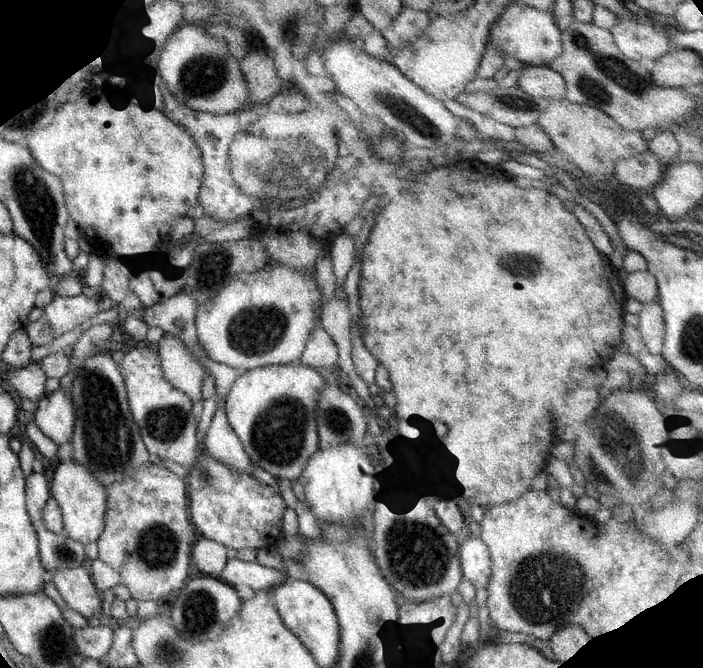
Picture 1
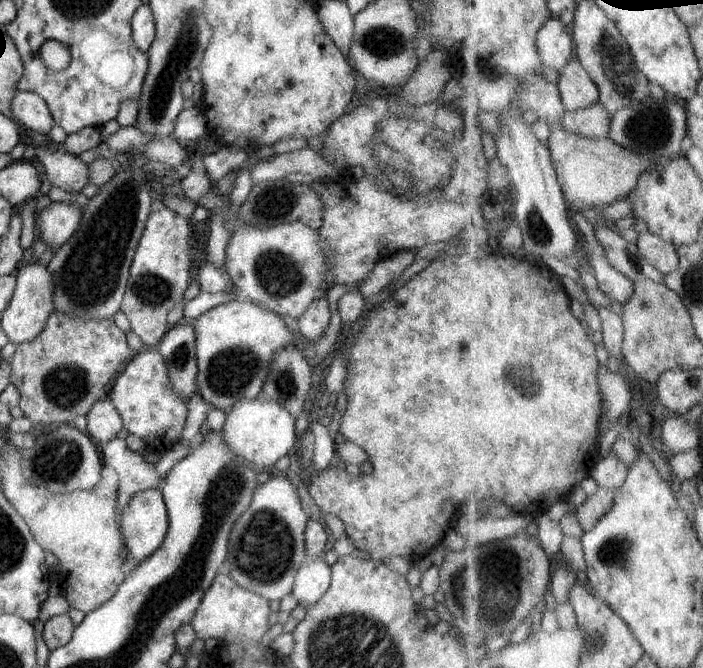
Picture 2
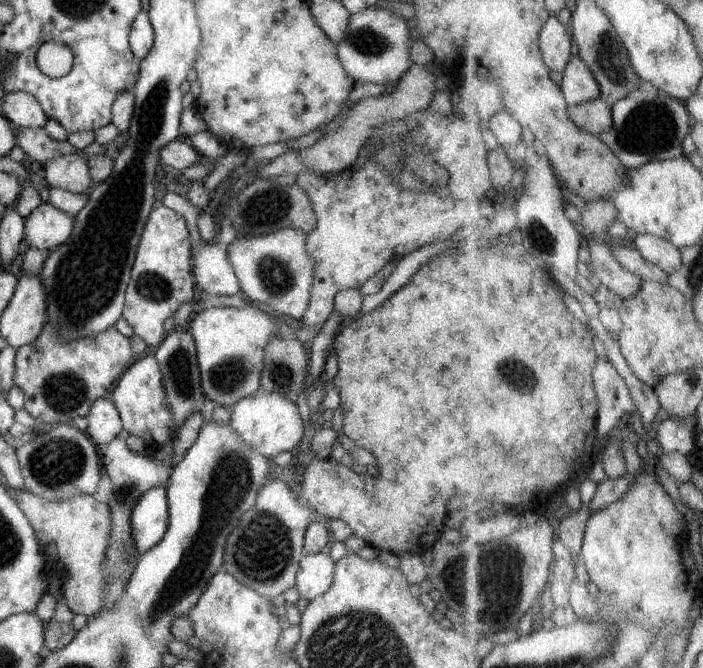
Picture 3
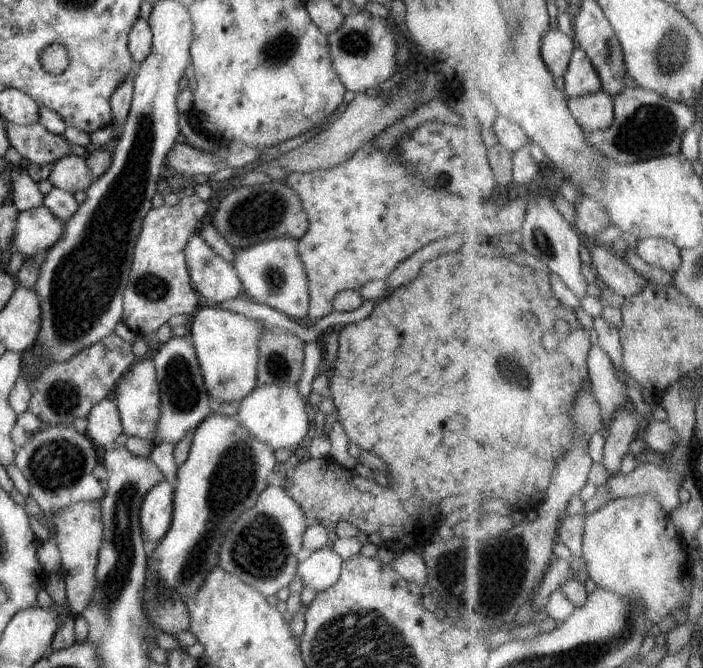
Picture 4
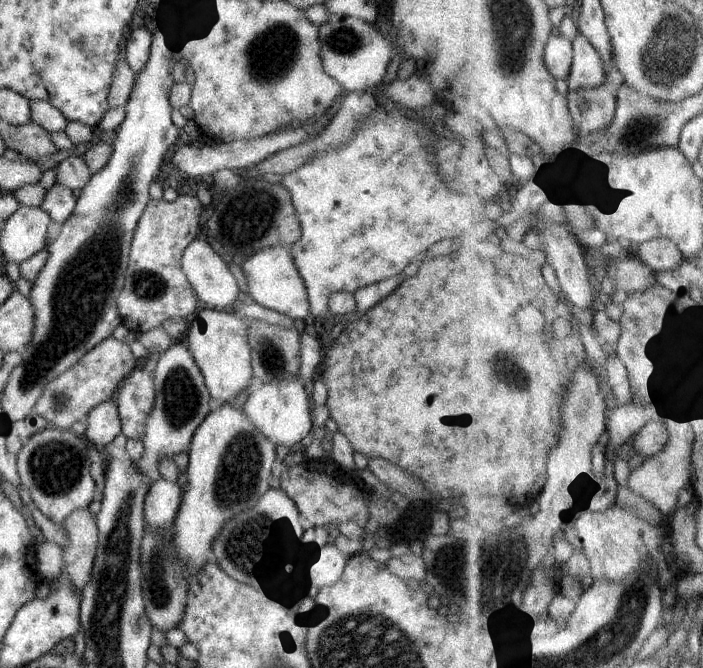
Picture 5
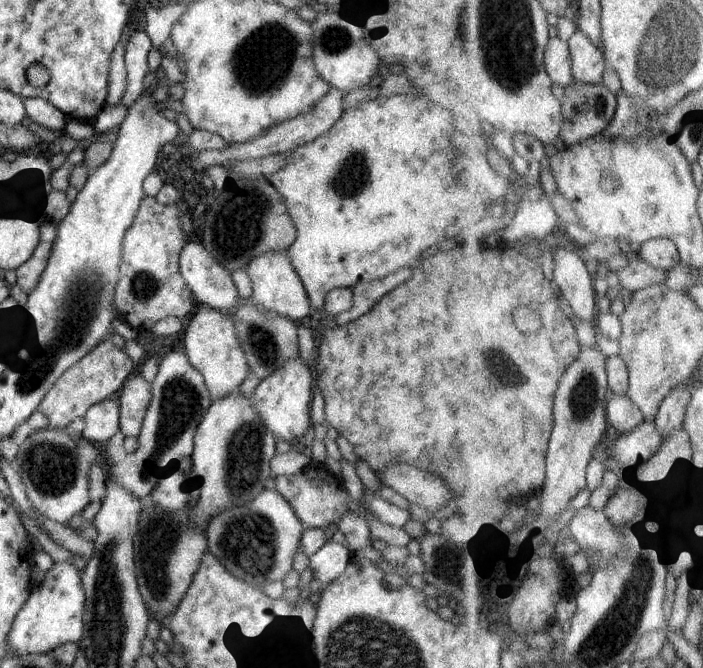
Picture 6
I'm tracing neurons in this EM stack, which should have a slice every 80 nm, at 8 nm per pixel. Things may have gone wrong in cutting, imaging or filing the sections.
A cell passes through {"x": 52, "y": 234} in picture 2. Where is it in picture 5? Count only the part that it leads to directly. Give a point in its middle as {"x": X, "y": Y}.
{"x": 25, "y": 233}

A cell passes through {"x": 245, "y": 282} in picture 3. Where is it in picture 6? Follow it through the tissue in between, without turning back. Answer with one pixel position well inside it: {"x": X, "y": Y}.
{"x": 274, "y": 286}

